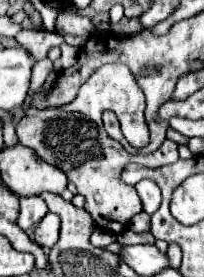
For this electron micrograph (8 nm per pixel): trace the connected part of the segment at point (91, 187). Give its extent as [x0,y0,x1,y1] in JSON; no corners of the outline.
[17,63,180,235]

